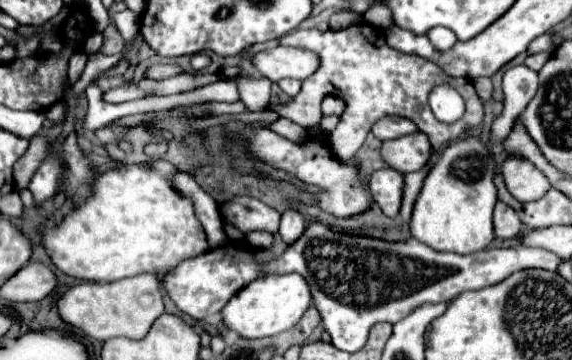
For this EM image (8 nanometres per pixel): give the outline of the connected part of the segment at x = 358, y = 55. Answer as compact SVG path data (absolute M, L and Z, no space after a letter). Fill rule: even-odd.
M351 25L347 29L339 31L319 31L319 29L297 29L285 37L279 39L279 45L289 47L305 47L321 57L321 65L315 71L315 75L307 77L303 81L301 91L291 99L291 103L269 103L269 109L275 111L279 117L287 117L295 121L301 127L317 125L321 119L321 101L325 95L335 95L345 101L345 111L341 115L341 121L331 133L331 147L341 159L351 159L361 143L365 141L367 133L371 131L373 123L387 115L399 115L413 119L417 127L429 137L433 151L447 145L449 141L455 141L459 135L465 135L471 127L479 125L483 119L483 103L477 97L471 81L467 79L451 79L447 77L435 63L417 57L407 55L395 49L389 49L385 43L367 43L363 37L363 31L359 25ZM449 83L453 85L459 95L465 99L467 111L461 119L455 123L441 123L433 117L433 111L427 105L427 97L435 85Z

